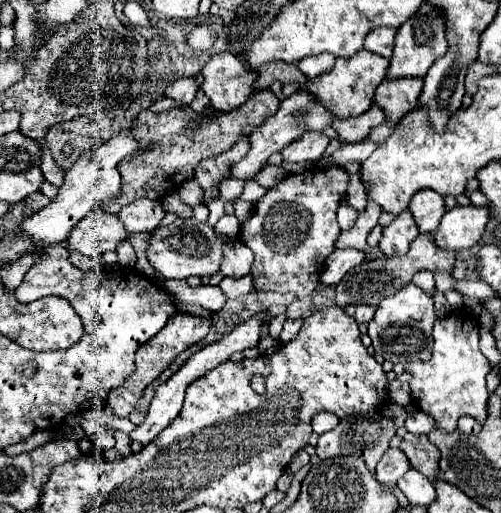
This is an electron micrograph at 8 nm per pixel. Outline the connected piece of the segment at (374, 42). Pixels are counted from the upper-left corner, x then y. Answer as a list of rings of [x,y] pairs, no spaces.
[[[393,27],[373,29],[373,31],[365,37],[365,49],[389,59],[391,53],[393,53],[393,39],[395,39],[395,29],[393,29]]]

